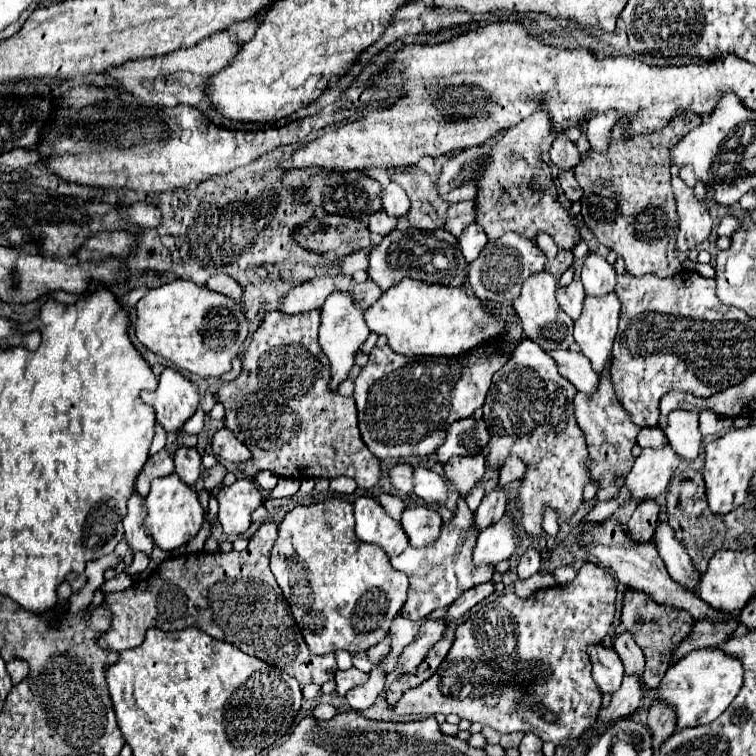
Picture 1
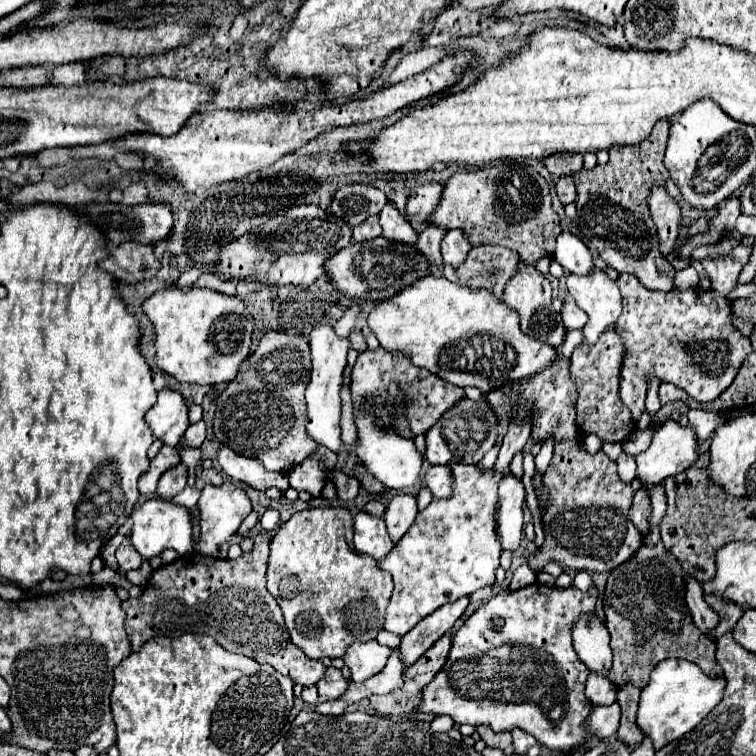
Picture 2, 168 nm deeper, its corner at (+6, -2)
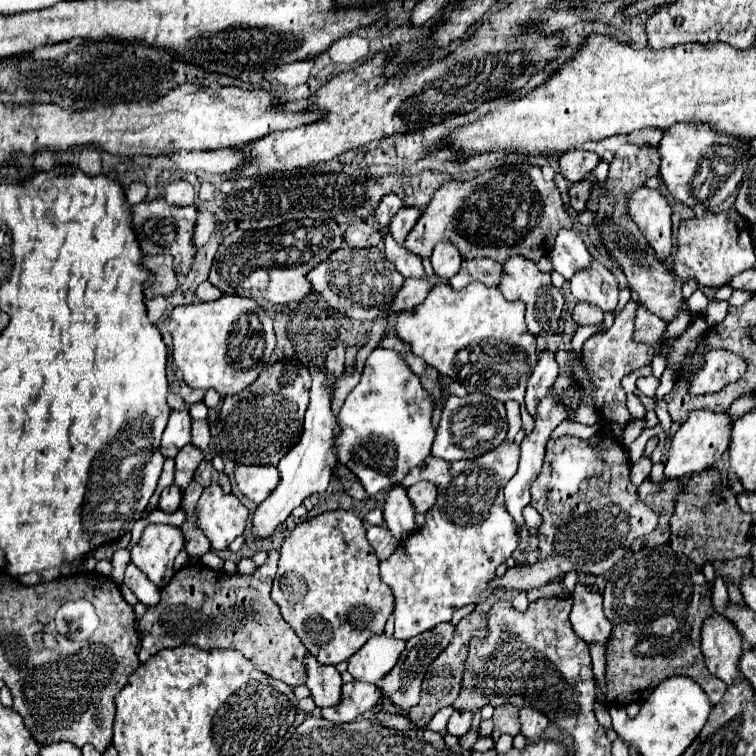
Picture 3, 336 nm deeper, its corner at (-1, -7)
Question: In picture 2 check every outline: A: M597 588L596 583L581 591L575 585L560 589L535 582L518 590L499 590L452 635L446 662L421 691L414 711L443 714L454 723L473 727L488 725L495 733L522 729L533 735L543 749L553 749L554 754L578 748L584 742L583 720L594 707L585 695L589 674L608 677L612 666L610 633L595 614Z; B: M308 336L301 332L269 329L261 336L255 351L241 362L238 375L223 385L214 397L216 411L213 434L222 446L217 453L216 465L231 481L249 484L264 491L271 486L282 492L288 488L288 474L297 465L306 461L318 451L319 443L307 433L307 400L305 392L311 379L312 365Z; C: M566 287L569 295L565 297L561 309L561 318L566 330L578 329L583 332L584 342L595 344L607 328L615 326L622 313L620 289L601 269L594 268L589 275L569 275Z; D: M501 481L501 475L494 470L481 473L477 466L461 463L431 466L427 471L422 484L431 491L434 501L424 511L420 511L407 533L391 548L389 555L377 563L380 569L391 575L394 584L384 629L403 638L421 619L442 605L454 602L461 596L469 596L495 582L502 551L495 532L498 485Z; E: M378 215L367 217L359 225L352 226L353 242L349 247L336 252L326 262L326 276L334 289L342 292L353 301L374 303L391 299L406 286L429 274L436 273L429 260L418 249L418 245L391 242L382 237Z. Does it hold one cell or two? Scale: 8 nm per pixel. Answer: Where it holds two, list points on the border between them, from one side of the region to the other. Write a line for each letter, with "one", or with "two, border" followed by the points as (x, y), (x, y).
A: two, border (594, 614), (584, 615), (571, 627), (572, 647), (578, 658), (590, 672)
B: two, border (222, 445), (229, 446), (243, 456), (255, 458), (267, 470), (283, 473), (287, 476)
C: two, border (570, 293), (574, 302), (587, 316), (582, 330)
D: two, border (449, 465), (454, 479), (451, 495), (434, 499)
E: two, border (381, 236), (375, 236), (361, 242), (353, 242)

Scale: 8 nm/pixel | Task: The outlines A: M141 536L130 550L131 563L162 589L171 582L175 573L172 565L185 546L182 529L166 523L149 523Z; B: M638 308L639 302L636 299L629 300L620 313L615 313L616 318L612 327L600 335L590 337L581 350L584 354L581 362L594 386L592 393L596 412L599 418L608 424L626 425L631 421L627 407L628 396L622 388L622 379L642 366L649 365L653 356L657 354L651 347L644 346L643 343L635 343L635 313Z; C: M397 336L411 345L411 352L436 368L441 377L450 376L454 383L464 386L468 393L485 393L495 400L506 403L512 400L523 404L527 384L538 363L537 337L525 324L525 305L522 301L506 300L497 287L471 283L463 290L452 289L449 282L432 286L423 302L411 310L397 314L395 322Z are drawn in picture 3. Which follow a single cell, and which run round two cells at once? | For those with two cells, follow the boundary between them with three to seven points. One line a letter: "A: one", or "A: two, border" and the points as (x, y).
A: one
B: one
C: one

